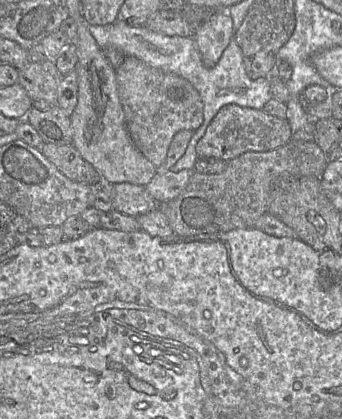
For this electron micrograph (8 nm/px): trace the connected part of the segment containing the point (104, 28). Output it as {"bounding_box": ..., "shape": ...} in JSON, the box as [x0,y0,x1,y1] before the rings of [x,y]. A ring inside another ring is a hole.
{"bounding_box":[88,21,273,172],"shape":[[[117,21],[107,25],[89,25],[88,30],[102,50],[116,49],[125,56],[134,56],[144,61],[150,67],[178,75],[188,80],[199,92],[203,102],[203,123],[193,132],[184,155],[169,169],[172,172],[195,168],[198,159],[196,145],[223,106],[236,104],[241,107],[263,109],[264,105],[273,98],[271,92],[272,74],[255,80],[249,78],[245,71],[242,50],[234,37],[231,38],[217,64],[212,68],[207,68],[203,64],[194,37],[168,36],[151,31],[144,25],[129,26]]]}

